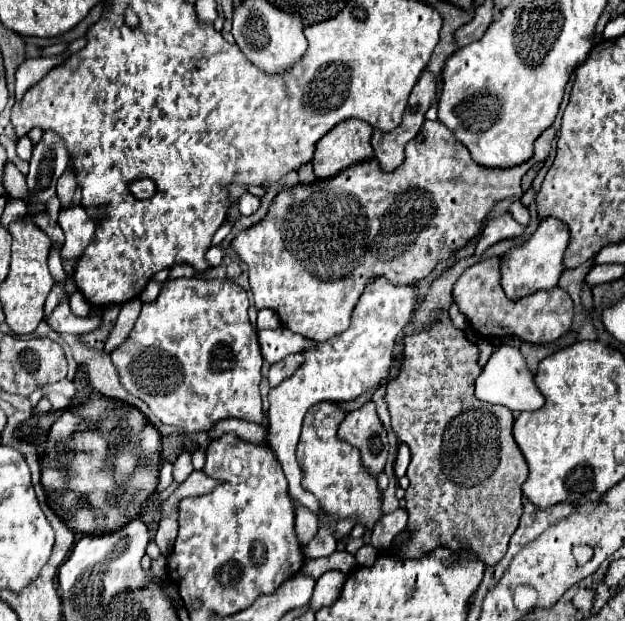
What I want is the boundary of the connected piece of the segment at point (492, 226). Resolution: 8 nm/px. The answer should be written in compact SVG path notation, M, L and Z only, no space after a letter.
M506 211L504 215L496 217L496 219L490 219L486 225L484 225L484 231L482 231L482 237L476 245L476 255L482 255L488 247L492 247L494 243L498 241L504 241L504 239L512 239L512 237L520 237L524 235L524 225L516 223L514 217Z

